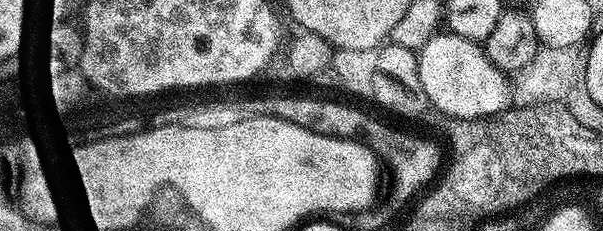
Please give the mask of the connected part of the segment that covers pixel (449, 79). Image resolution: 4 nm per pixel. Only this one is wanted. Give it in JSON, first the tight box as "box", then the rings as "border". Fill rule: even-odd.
{"box":[418,30,512,120],"border":[[[449,30],[435,34],[418,52],[418,69],[420,82],[424,82],[424,94],[428,94],[435,109],[443,112],[443,117],[480,120],[483,116],[496,116],[511,107],[512,84],[507,73],[486,57],[485,47],[477,40],[455,36]]]}

